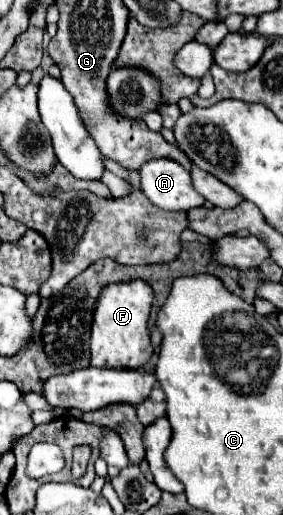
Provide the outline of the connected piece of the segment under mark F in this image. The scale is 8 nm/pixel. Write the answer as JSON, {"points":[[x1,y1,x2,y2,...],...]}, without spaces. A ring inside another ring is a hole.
{"points":[[142,279,122,281,106,285,96,299,96,309,92,315,92,331,90,331,90,363,96,367,114,367,114,369,138,369,142,367,150,355,150,333,148,333,148,317,152,307,152,289]]}

